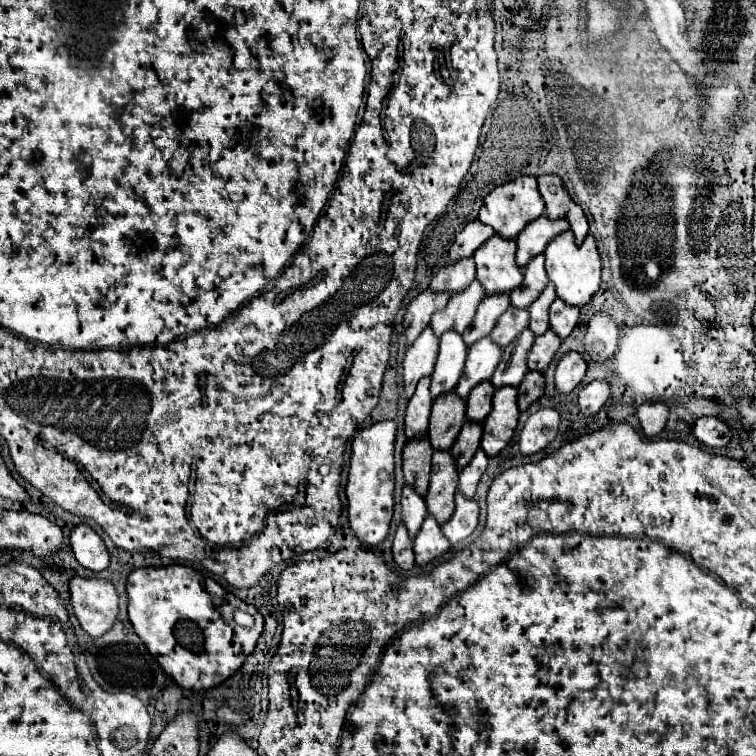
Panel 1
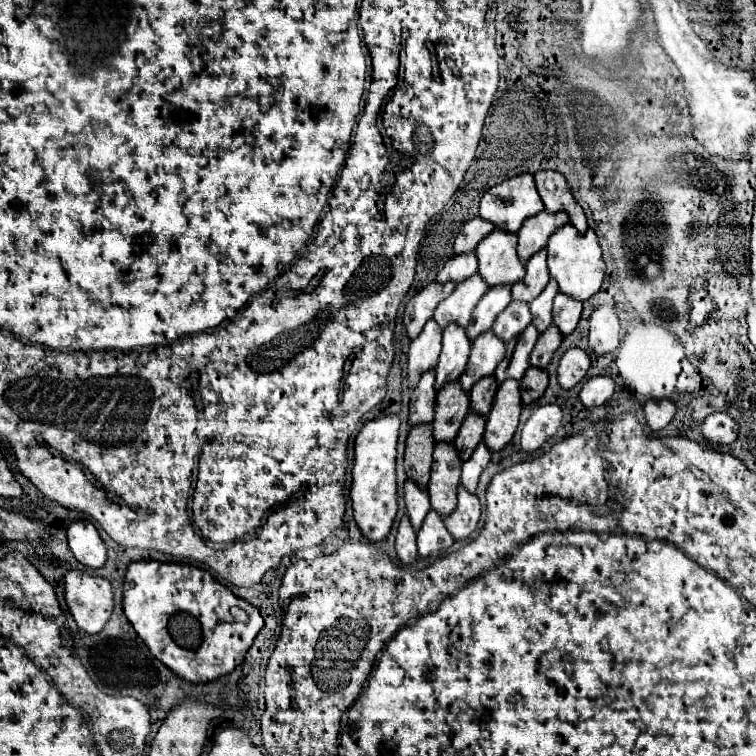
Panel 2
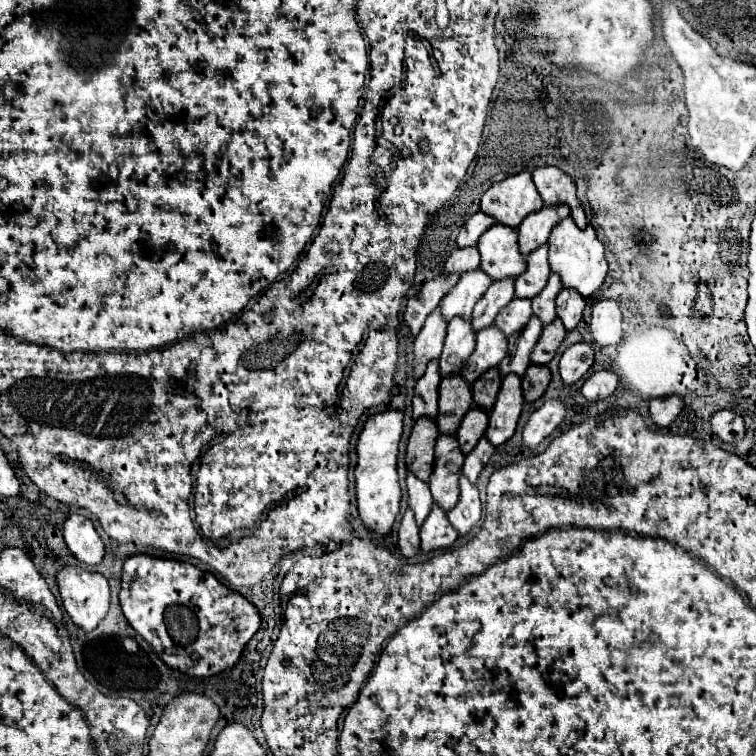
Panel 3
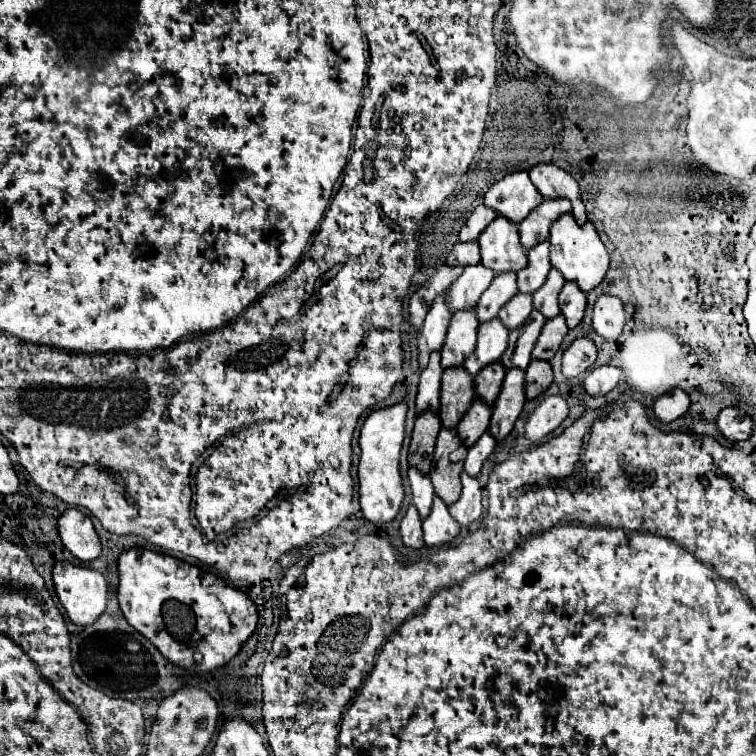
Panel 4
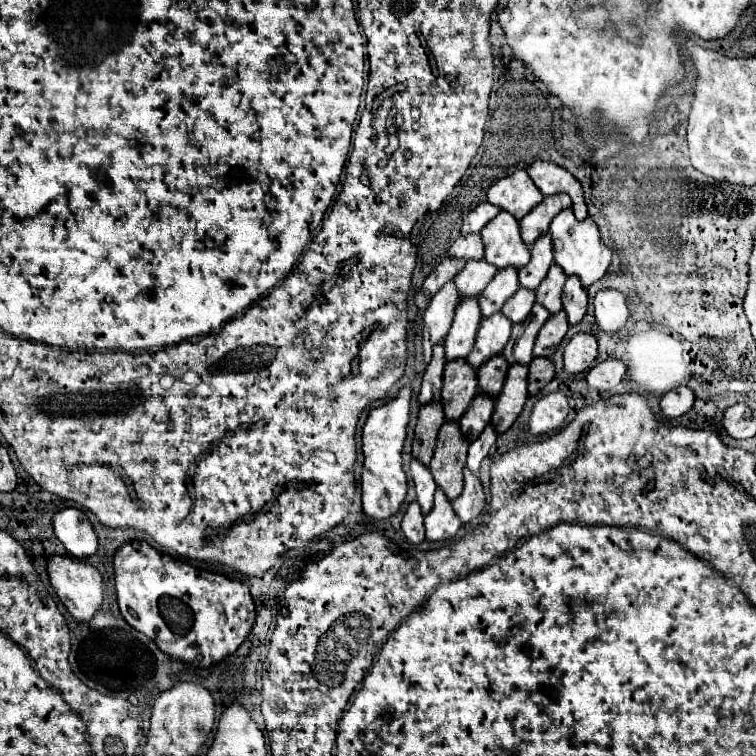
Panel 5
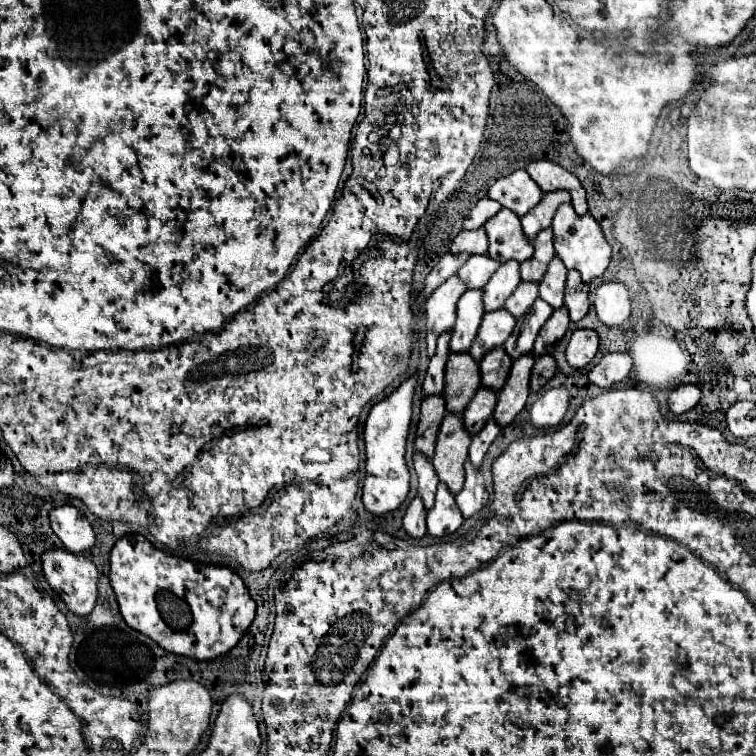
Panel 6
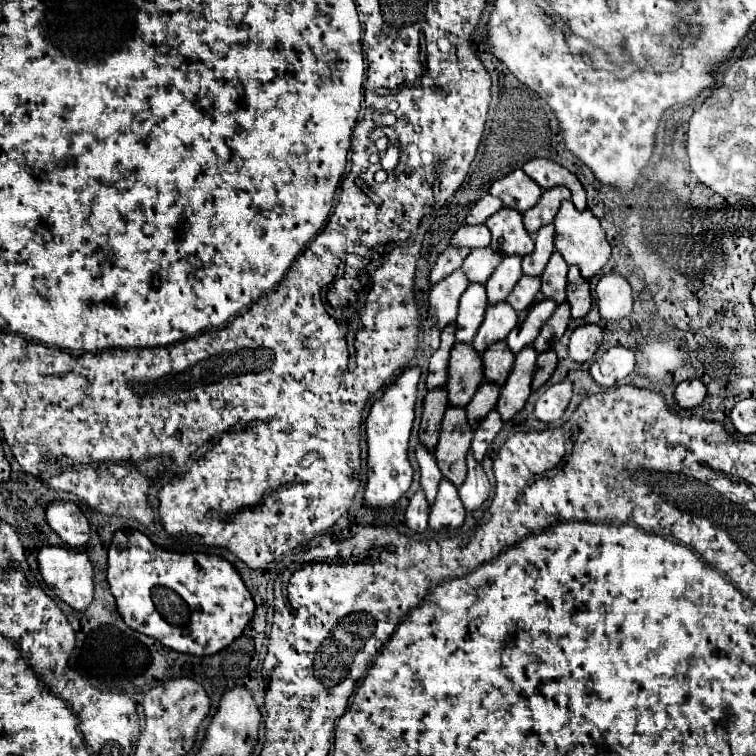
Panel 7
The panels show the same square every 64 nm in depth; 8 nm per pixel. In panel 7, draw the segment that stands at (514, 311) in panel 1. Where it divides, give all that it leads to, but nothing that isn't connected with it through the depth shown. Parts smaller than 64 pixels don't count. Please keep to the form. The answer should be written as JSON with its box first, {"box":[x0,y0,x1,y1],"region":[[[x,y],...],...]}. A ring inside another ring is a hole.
{"box":[506,276,540,312],"region":[[[522,276],[522,278],[518,280],[516,288],[510,292],[510,296],[508,296],[506,302],[508,302],[516,312],[522,312],[522,310],[526,310],[526,308],[532,304],[532,300],[534,300],[536,294],[538,294],[538,290],[540,290],[540,278]]]}

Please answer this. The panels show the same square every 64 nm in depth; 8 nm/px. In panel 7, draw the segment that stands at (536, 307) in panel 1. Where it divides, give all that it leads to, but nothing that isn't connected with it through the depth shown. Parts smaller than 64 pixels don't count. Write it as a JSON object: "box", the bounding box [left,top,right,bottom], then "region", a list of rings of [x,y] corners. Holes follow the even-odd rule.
{"box":[542,252,568,304],"region":[[[554,252],[550,256],[550,262],[546,264],[546,270],[542,272],[542,294],[556,304],[562,304],[566,300],[566,272],[568,264],[564,264],[564,258],[560,252]]]}

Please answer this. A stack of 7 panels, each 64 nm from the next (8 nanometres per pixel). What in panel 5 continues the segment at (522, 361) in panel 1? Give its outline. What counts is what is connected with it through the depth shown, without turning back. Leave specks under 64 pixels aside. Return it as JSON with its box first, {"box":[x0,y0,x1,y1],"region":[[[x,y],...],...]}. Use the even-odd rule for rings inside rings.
{"box":[502,304,550,366],"region":[[[534,304],[526,322],[514,326],[512,336],[510,336],[510,340],[502,352],[510,366],[512,364],[530,364],[534,340],[536,340],[540,328],[544,326],[544,322],[548,320],[548,316],[550,314],[546,308],[540,308],[540,304]]]}

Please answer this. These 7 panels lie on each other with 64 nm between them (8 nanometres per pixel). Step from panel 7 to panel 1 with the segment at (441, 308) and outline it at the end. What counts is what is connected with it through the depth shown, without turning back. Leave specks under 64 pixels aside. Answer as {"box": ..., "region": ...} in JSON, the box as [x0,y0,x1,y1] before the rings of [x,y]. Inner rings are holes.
{"box":[402,328,438,398],"region":[[[426,328],[422,336],[408,348],[406,358],[402,362],[402,378],[404,378],[404,396],[412,398],[416,384],[422,378],[432,376],[432,368],[438,356],[438,340],[432,336],[432,328]]]}

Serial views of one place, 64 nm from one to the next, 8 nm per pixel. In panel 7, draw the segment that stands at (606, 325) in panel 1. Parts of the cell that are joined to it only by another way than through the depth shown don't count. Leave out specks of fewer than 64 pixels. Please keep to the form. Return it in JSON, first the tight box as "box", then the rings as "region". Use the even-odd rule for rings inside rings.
{"box":[596,272,632,320],"region":[[[610,272],[596,284],[598,312],[604,320],[622,320],[632,312],[632,288],[626,278]]]}

